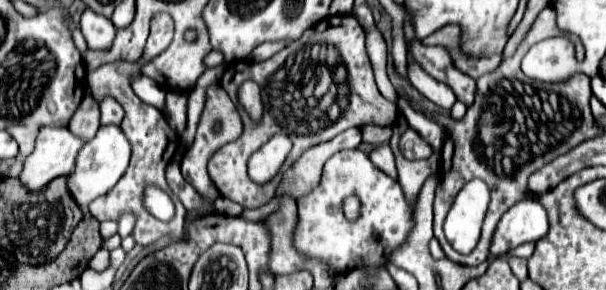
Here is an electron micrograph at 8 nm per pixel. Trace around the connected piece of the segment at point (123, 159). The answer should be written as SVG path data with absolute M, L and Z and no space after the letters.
M119 125L101 127L97 135L81 147L81 153L77 155L77 161L75 161L75 169L67 179L67 189L77 201L79 209L85 209L93 199L109 193L115 187L115 183L123 177L129 165L129 155L131 155L131 145Z

